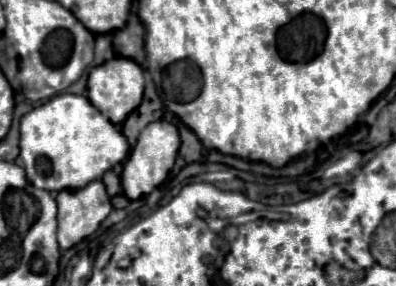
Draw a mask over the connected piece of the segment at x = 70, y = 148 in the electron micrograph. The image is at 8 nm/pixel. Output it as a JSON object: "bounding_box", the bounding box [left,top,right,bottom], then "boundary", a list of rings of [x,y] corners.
{"bounding_box":[21,93,129,191],"boundary":[[[59,93],[47,103],[35,107],[21,119],[21,163],[25,167],[27,179],[37,189],[61,191],[61,189],[81,189],[89,181],[101,179],[113,165],[125,161],[129,155],[129,143],[123,133],[97,109],[85,95]]]}

